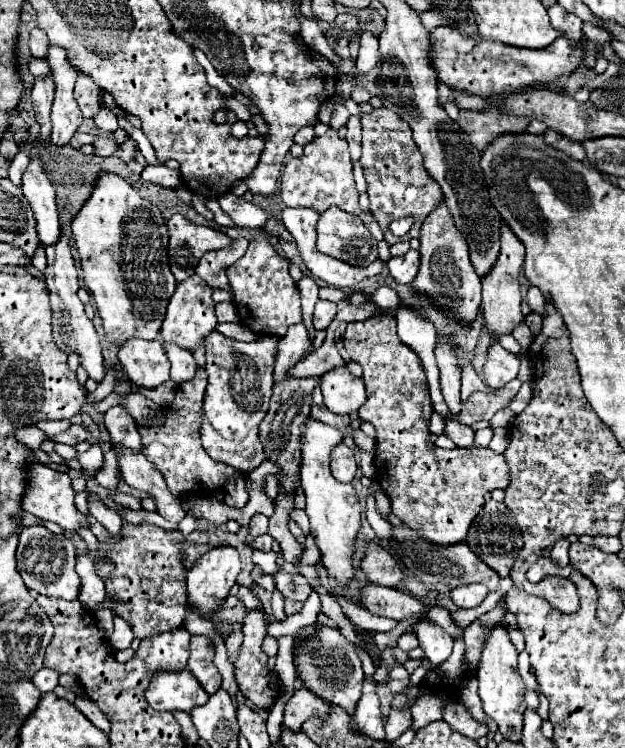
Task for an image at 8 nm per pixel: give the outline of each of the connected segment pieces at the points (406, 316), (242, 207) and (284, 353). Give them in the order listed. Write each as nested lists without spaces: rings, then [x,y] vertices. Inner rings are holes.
[[[400,306],[394,312],[398,320],[398,336],[400,340],[418,352],[418,358],[422,358],[422,368],[428,376],[428,386],[430,386],[430,396],[434,410],[438,414],[448,414],[448,406],[444,404],[442,392],[440,392],[440,380],[438,380],[438,364],[434,360],[434,344],[436,344],[436,328],[432,326],[430,320],[418,316],[416,310]]]
[[[228,192],[226,196],[220,196],[220,208],[236,222],[236,226],[242,228],[260,228],[262,222],[268,220],[268,214],[264,208],[246,202],[244,198],[236,198],[232,192]]]
[[[292,324],[286,332],[284,338],[280,338],[278,346],[278,358],[276,358],[276,370],[274,370],[274,380],[284,380],[286,370],[302,360],[310,350],[310,334],[304,324]]]

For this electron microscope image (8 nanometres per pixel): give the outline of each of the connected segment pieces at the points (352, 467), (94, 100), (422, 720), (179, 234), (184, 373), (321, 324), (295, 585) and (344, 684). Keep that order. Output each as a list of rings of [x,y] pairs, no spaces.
[[[344,442],[334,446],[330,454],[330,468],[332,468],[332,476],[336,476],[340,482],[352,482],[358,468],[354,450],[350,450]]]
[[[78,74],[74,98],[76,98],[84,118],[94,118],[98,114],[98,110],[100,110],[98,94],[100,94],[100,88],[86,74]]]
[[[423,693],[416,704],[412,706],[412,716],[414,716],[414,722],[412,722],[412,728],[414,732],[418,732],[420,728],[424,728],[426,724],[442,719],[442,710],[446,698],[439,696],[435,693]]]
[[[174,214],[168,220],[168,232],[168,264],[176,282],[192,276],[198,260],[206,252],[226,248],[232,242],[224,232],[208,226],[196,226],[182,214]]]
[[[164,342],[164,352],[172,364],[172,370],[170,370],[170,380],[174,384],[182,384],[190,378],[194,378],[196,374],[196,362],[194,362],[194,356],[192,352],[186,352],[184,348],[176,346],[176,344],[166,344]]]
[[[318,300],[316,304],[316,310],[314,310],[314,330],[326,330],[328,324],[334,320],[338,312],[338,306],[334,302],[328,302],[328,300]]]
[[[278,572],[274,574],[274,580],[276,580],[278,590],[284,594],[284,598],[290,598],[290,600],[304,602],[312,592],[312,586],[308,584],[308,580],[298,572],[290,572],[290,574]]]
[[[318,624],[318,640],[306,640],[306,644],[302,646],[294,644],[292,654],[302,684],[324,702],[332,706],[340,706],[352,716],[354,704],[358,704],[358,696],[362,696],[364,672],[356,648],[338,632],[338,628]]]

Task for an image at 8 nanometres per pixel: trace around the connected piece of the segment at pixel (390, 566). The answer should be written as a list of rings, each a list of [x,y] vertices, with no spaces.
[[[370,544],[366,558],[360,562],[360,568],[372,582],[380,586],[398,586],[400,580],[404,578],[396,560],[390,554],[386,554],[382,548]]]

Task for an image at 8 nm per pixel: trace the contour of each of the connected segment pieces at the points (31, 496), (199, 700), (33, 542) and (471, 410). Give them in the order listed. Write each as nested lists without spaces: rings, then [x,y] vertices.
[[[30,462],[26,476],[28,476],[28,484],[26,484],[26,492],[22,494],[22,510],[30,512],[42,520],[56,522],[64,530],[78,530],[80,526],[88,526],[86,516],[80,514],[74,506],[74,490],[70,486],[68,474],[56,472],[40,462]]]
[[[190,670],[180,672],[154,672],[148,688],[146,700],[154,710],[162,712],[190,712],[194,706],[202,706],[208,700],[208,692],[190,674]]]
[[[24,526],[20,530],[20,544],[16,550],[16,560],[18,560],[18,572],[26,588],[44,596],[56,596],[64,600],[78,598],[80,578],[74,570],[76,550],[64,534],[52,534],[44,526]]]
[[[464,370],[462,374],[462,414],[456,416],[460,424],[472,426],[480,420],[490,420],[500,408],[506,408],[508,402],[518,394],[522,382],[518,378],[508,382],[502,390],[492,390],[486,386],[478,374],[472,370]]]

